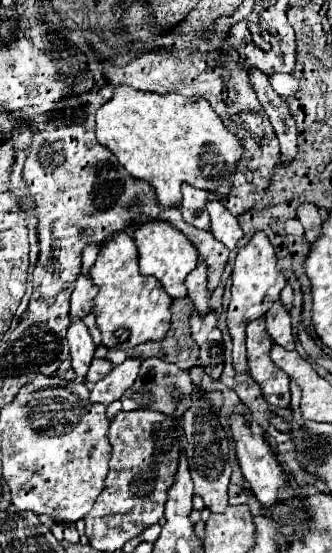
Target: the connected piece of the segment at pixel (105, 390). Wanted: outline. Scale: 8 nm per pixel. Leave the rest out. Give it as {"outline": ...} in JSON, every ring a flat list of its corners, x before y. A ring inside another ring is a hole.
{"outline":[[130,356,126,362,114,366,114,370,104,380,92,386,90,400,94,404,104,404,104,406,112,404,114,400,120,400,120,396,134,384,140,364,142,364,140,360]]}

